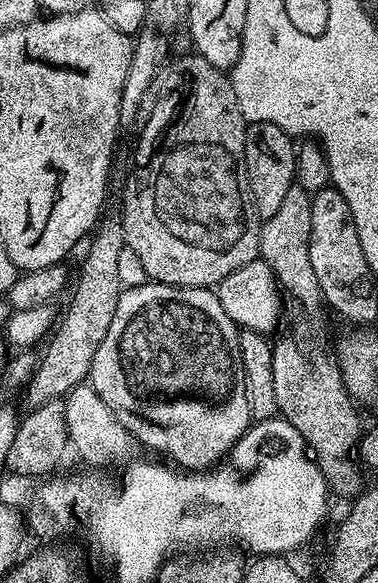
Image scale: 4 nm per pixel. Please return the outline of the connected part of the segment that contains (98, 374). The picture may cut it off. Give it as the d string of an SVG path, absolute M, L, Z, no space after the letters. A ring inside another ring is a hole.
M145 283L123 288L120 299L116 303L116 311L112 314L112 324L108 327L108 335L104 335L104 343L96 350L96 359L92 359L88 384L104 399L104 403L120 419L120 423L128 430L139 446L147 445L158 453L167 453L171 462L177 463L188 471L205 471L217 466L230 452L230 448L238 442L252 424L250 400L244 381L244 359L240 359L240 326L228 319L224 307L220 307L220 299L213 288L181 289L178 285L159 285Z

